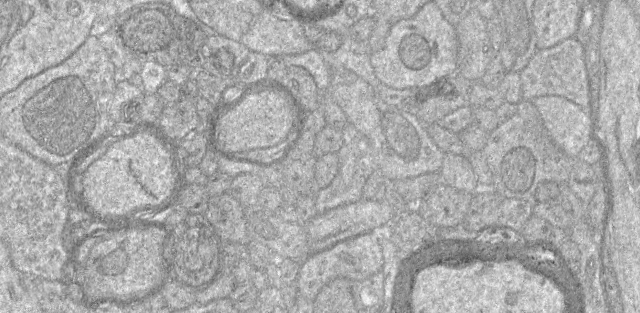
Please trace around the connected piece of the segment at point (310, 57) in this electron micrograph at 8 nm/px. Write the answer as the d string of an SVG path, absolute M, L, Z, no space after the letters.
M317 48L294 55L283 55L282 59L287 66L300 66L306 69L313 77L321 93L327 92L331 83L331 69L325 61L325 55Z

